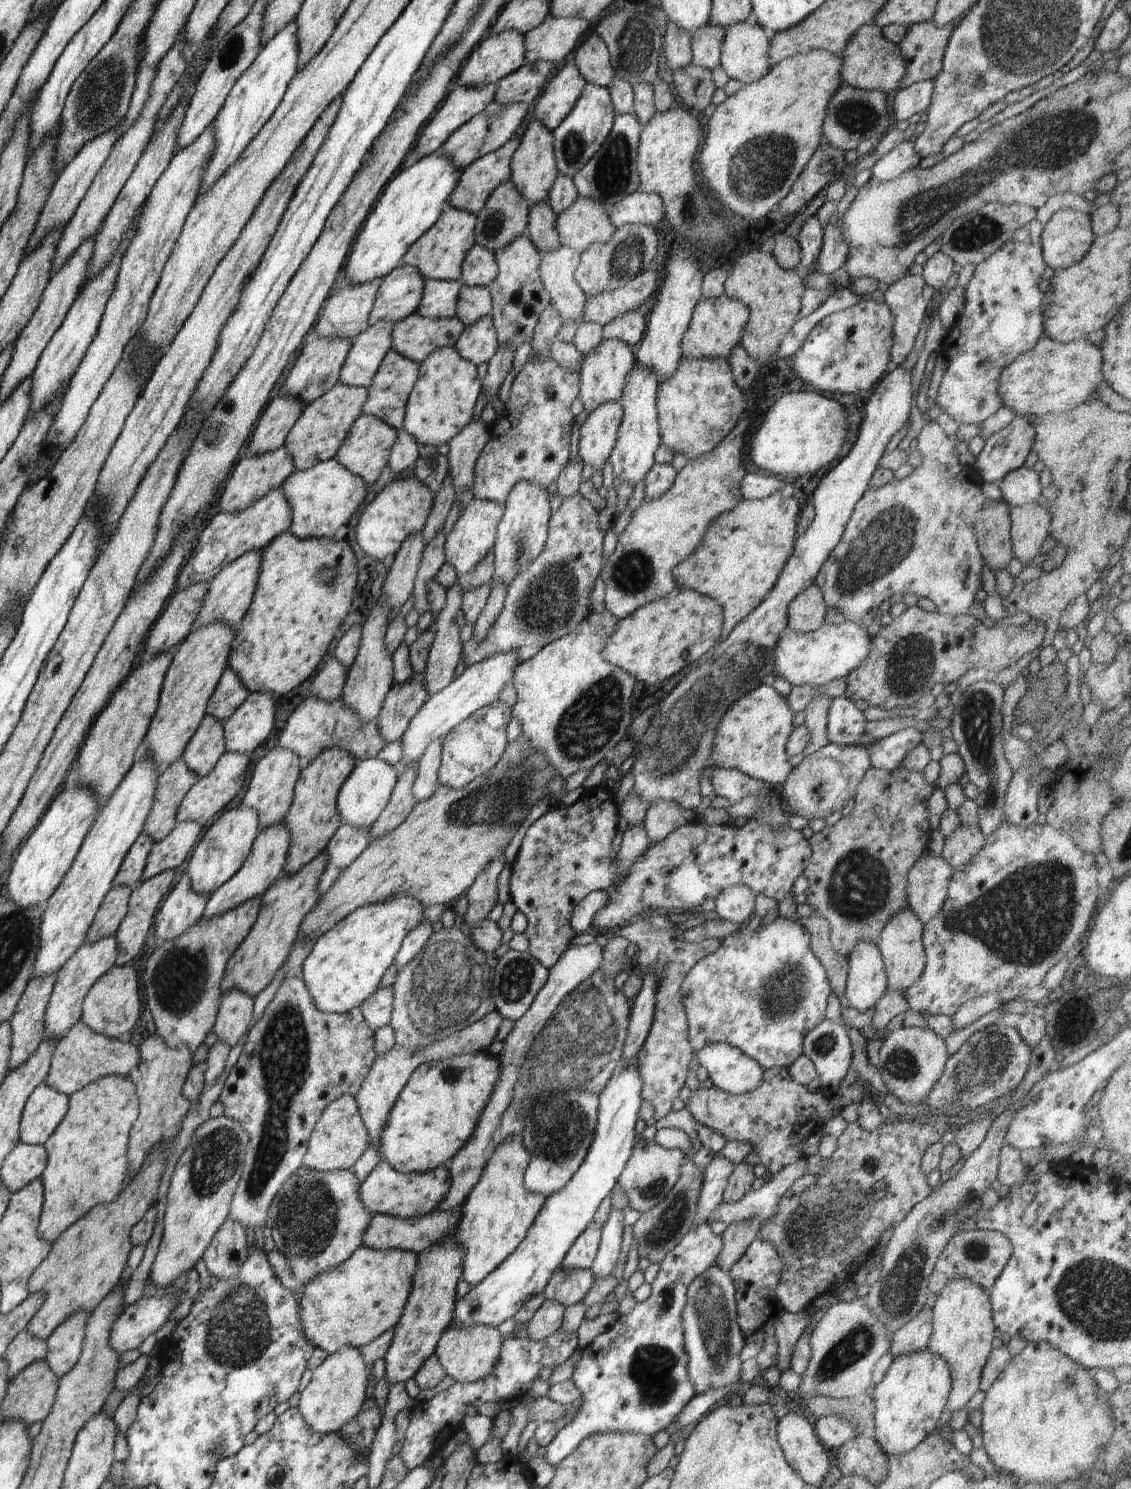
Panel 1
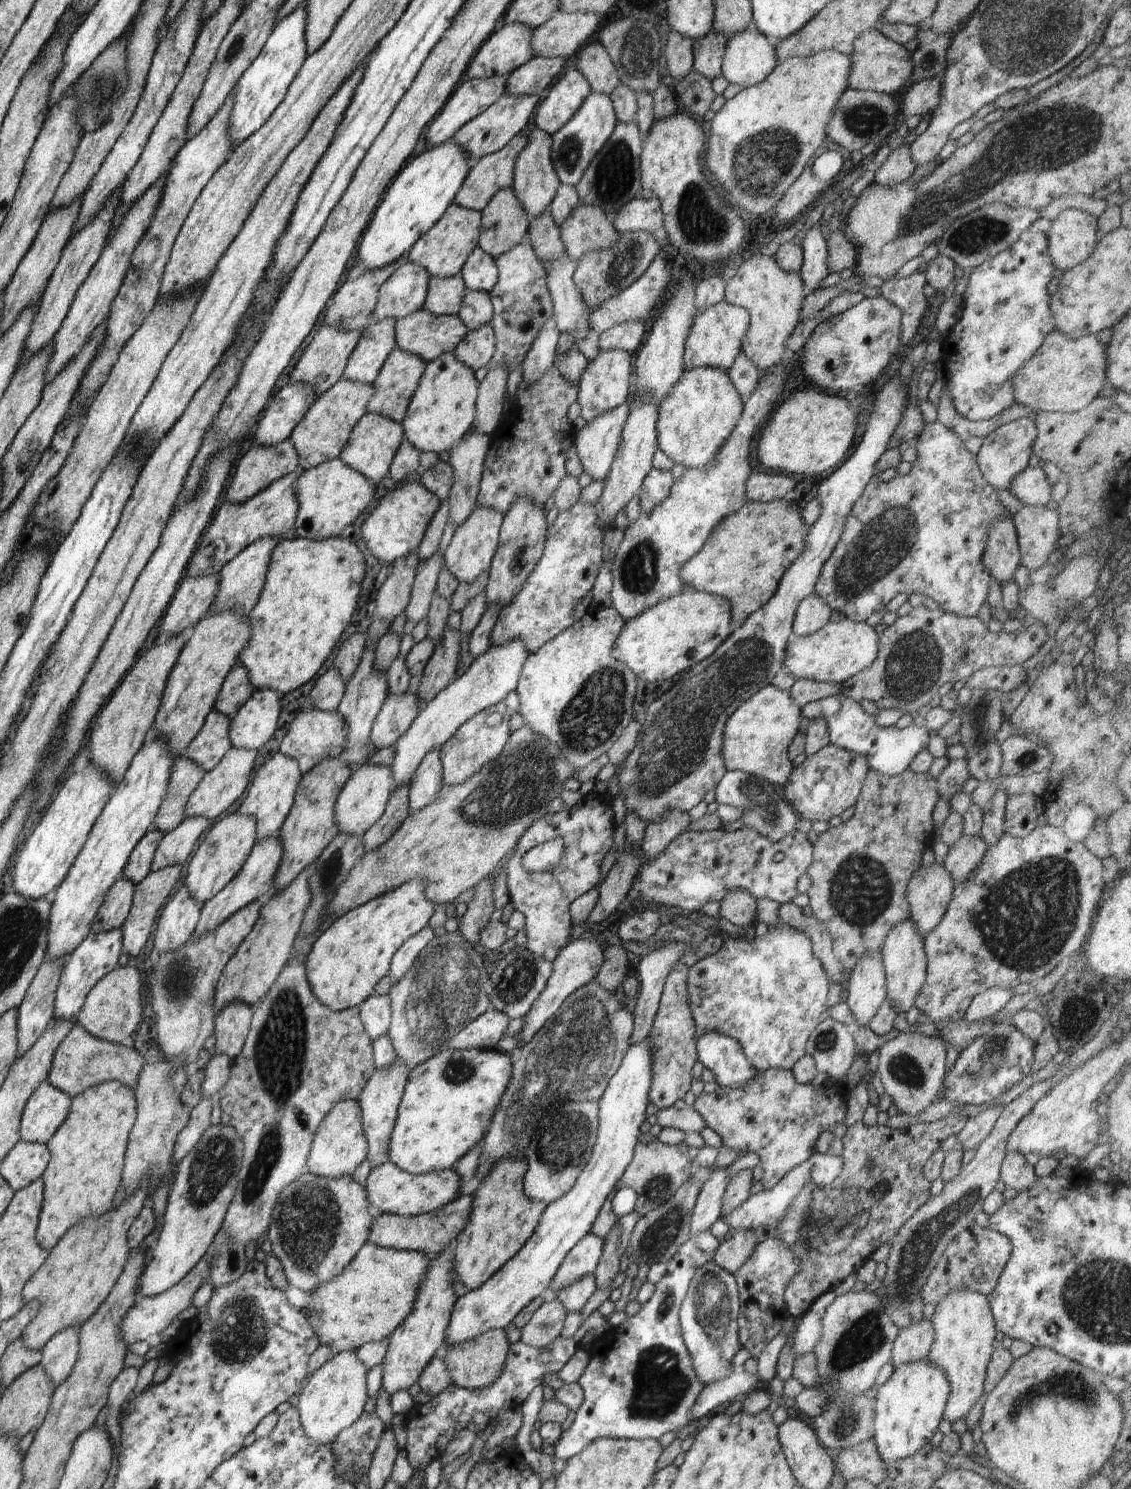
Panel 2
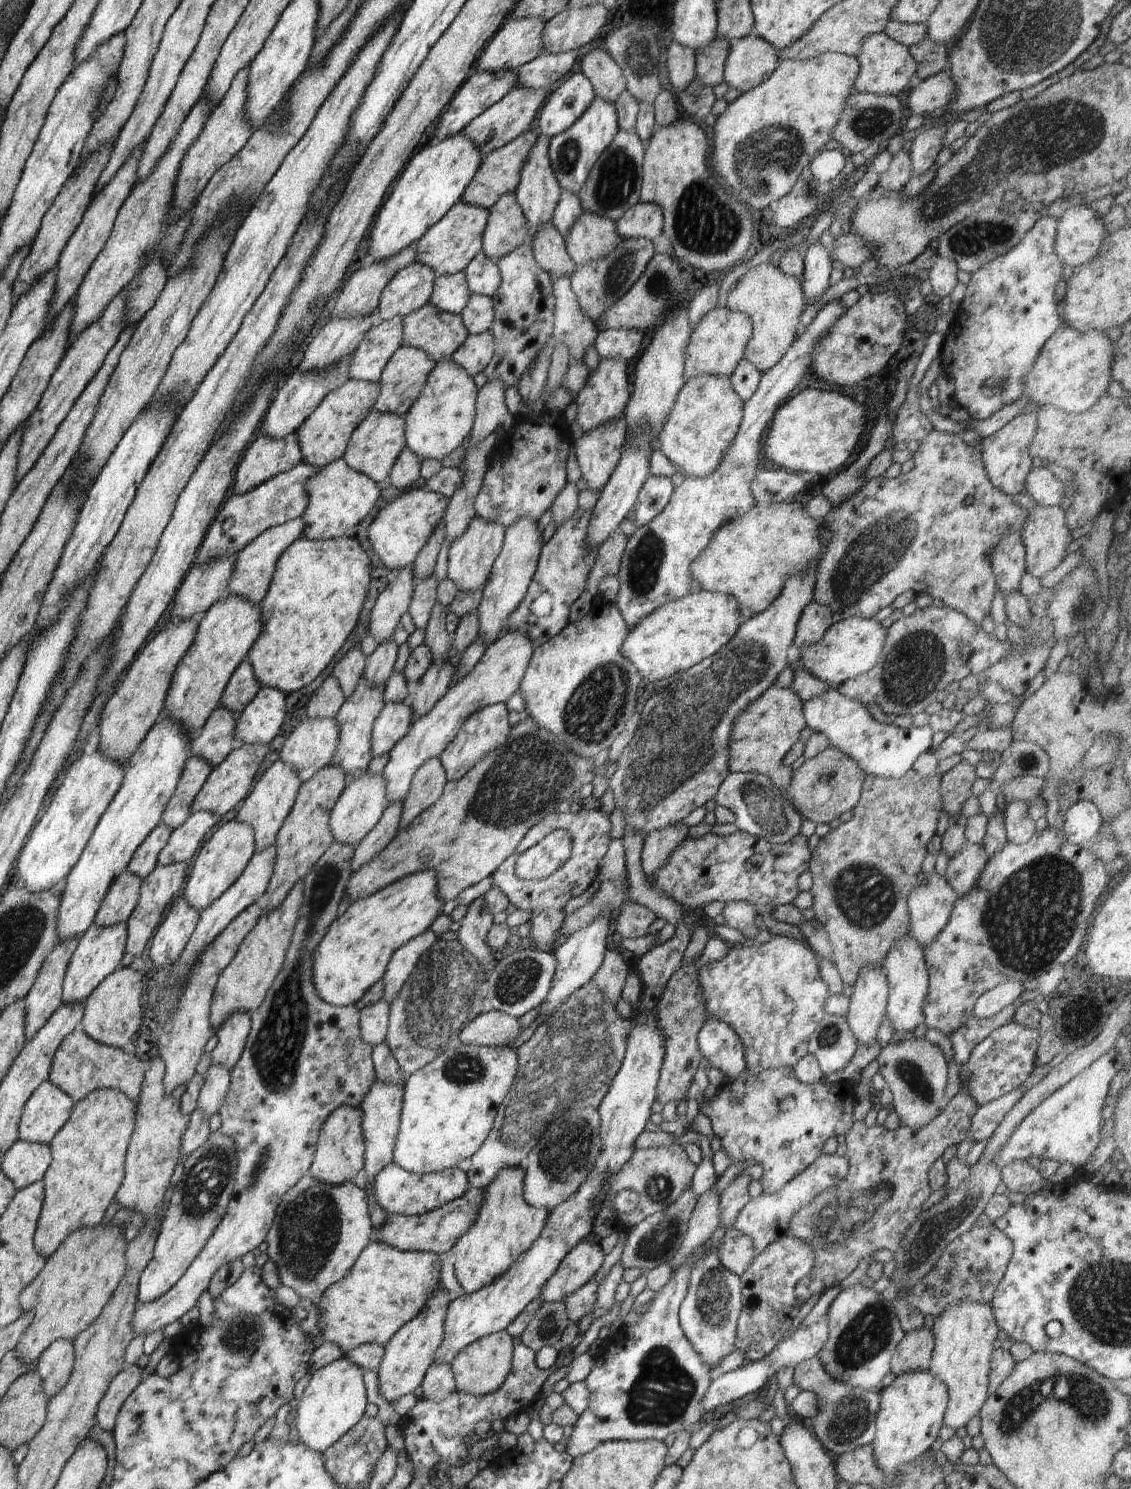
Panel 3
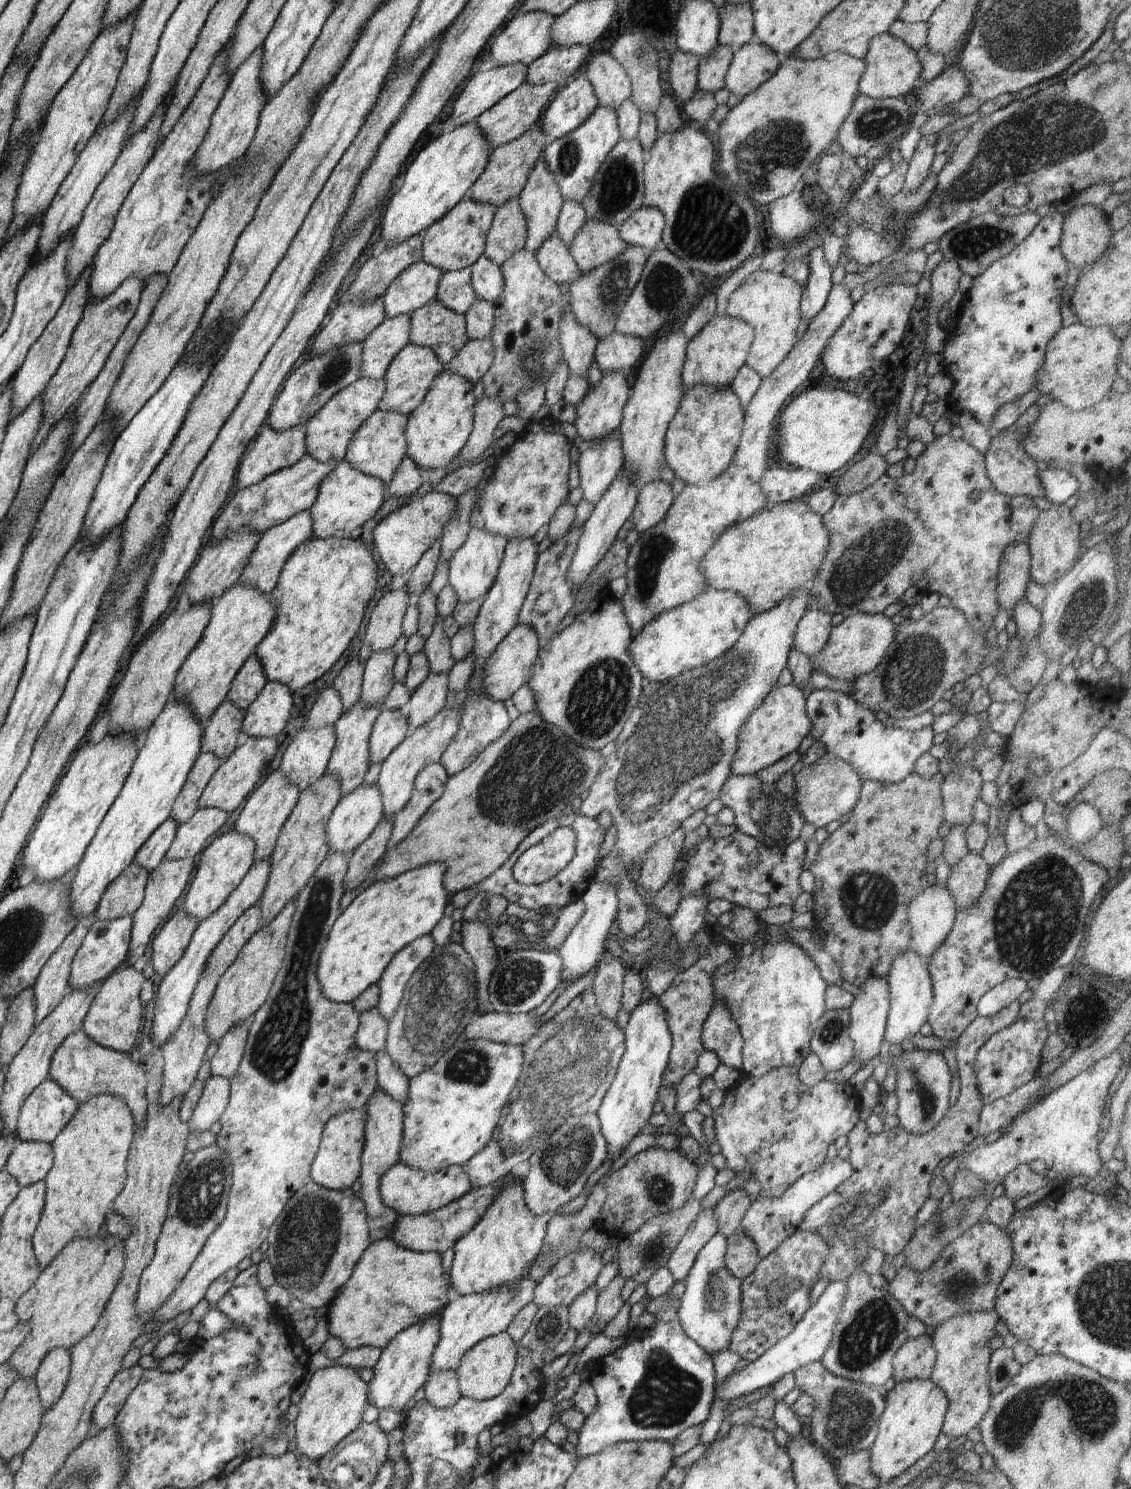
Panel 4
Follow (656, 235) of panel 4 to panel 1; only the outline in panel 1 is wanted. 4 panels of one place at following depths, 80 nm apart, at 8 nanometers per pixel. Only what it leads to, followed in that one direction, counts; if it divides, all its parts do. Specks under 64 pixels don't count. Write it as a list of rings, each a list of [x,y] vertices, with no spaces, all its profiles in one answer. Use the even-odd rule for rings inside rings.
[[[640,190],[622,197],[606,210],[610,222],[616,228],[634,223],[646,223],[656,228],[665,214],[664,203],[659,194]]]

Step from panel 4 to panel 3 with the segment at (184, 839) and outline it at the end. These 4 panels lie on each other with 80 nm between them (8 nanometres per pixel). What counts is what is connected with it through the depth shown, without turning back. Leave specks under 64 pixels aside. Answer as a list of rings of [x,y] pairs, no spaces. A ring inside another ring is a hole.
[[[211,812],[191,813],[182,826],[171,832],[166,846],[158,853],[157,866],[188,863],[200,848],[202,838],[216,826],[219,820],[220,817]]]

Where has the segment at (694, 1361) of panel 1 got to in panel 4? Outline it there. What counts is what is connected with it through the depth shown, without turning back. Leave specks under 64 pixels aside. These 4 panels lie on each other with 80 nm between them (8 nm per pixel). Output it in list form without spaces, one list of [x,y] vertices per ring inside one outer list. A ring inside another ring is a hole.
[[[716,1233],[696,1255],[677,1310],[682,1330],[710,1356],[729,1348],[741,1315],[741,1282],[726,1268],[727,1237]]]

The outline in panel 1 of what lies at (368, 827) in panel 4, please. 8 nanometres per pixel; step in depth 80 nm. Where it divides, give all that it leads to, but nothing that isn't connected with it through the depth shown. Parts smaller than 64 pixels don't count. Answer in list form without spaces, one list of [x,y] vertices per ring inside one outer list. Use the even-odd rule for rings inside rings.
[[[381,758],[358,760],[354,770],[342,783],[337,796],[338,814],[342,821],[357,827],[371,827],[390,800],[392,789],[397,783],[399,768],[384,762]]]

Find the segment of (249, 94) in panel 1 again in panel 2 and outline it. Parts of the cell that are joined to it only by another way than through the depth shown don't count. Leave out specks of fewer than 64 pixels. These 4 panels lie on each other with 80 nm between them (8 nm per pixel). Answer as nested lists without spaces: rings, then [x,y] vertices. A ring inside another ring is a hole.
[[[300,3],[286,18],[283,18],[270,33],[261,53],[254,59],[248,70],[238,79],[234,104],[229,114],[229,140],[233,143],[233,153],[251,134],[260,130],[274,114],[274,110],[284,100],[288,87],[298,74],[307,57],[305,26],[306,3]]]

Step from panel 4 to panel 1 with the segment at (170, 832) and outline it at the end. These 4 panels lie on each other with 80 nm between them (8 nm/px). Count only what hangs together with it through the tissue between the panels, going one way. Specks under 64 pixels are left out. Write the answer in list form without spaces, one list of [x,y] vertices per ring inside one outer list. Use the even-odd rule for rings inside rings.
[[[140,833],[139,837],[134,841],[130,850],[126,853],[120,870],[116,873],[113,880],[113,886],[129,886],[135,890],[141,884],[141,876],[146,866],[146,859],[150,854],[150,849],[154,844],[153,838]]]

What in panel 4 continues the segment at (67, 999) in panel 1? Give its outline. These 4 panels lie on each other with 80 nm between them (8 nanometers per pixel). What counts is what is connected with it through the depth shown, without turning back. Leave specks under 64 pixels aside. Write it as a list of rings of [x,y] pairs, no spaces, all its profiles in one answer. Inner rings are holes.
[[[131,916],[111,921],[96,920],[92,923],[71,964],[69,986],[72,989],[90,989],[99,981],[104,981],[127,962],[132,925]]]

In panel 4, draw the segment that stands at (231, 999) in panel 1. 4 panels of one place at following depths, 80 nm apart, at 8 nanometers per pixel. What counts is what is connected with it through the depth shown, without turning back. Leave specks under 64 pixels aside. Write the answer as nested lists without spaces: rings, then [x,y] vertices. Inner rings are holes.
[[[249,1022],[238,1023],[224,1033],[220,1039],[218,1050],[210,1060],[212,1075],[230,1080],[237,1073],[244,1054],[248,1026]]]

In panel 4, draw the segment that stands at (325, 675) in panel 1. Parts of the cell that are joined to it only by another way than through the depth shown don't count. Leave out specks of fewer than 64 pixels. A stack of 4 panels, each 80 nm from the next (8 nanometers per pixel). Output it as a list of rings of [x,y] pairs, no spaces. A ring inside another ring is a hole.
[[[333,686],[328,687],[320,693],[320,698],[310,708],[305,728],[318,730],[328,725],[333,726],[343,711],[343,702],[338,691]]]

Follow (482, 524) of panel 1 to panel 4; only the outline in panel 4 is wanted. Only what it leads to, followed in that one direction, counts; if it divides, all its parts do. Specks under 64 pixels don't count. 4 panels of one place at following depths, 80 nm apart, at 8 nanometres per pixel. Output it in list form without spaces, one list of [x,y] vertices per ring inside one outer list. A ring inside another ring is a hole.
[[[473,523],[464,544],[453,554],[448,564],[449,584],[452,585],[460,601],[470,602],[485,596],[496,578],[498,565],[508,541],[501,534],[489,533],[486,529],[480,529]]]

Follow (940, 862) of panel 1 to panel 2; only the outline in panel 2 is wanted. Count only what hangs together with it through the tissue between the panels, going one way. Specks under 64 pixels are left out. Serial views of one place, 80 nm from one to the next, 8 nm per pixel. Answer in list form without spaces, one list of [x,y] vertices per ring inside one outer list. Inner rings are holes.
[[[942,863],[921,865],[910,877],[906,887],[909,918],[922,936],[926,936],[941,921],[952,900],[954,887],[952,875]]]

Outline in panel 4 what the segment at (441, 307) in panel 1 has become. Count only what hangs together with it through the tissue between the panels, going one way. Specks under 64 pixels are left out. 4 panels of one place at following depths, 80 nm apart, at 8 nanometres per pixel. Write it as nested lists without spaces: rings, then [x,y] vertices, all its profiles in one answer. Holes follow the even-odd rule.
[[[471,267],[442,274],[435,298],[446,308],[466,314],[477,299],[471,285]]]

